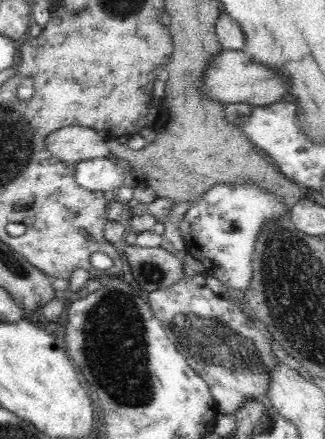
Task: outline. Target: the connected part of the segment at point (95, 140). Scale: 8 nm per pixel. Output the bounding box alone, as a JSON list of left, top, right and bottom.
[45,126,111,164]

